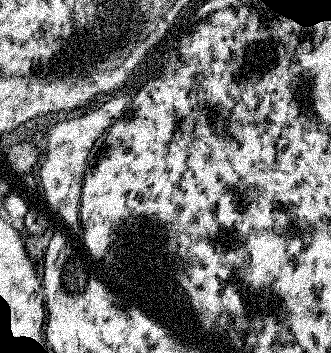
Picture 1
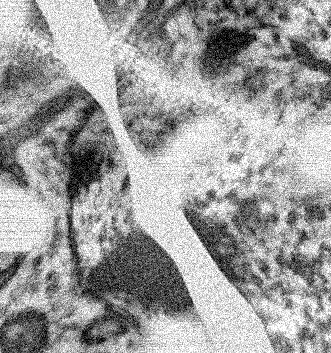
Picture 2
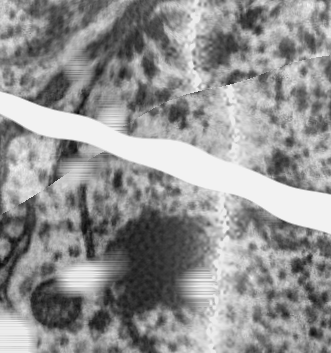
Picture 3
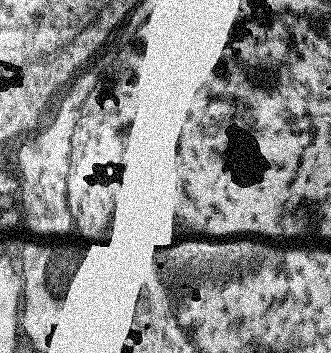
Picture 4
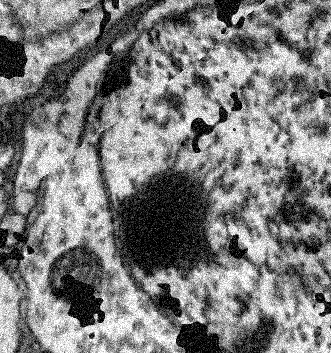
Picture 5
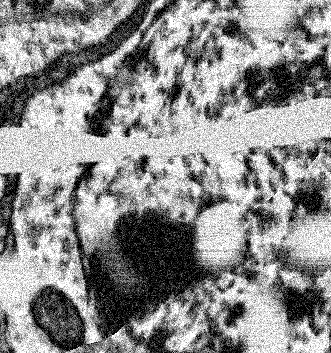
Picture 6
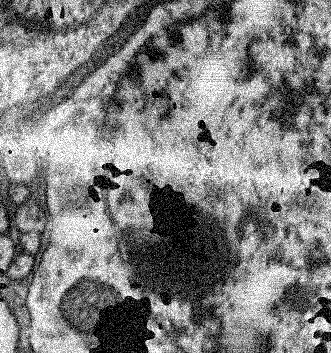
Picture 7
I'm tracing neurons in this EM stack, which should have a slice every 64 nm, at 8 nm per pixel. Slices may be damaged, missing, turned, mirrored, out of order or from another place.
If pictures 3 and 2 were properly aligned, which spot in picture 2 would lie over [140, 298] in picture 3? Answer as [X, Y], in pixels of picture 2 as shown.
[144, 301]

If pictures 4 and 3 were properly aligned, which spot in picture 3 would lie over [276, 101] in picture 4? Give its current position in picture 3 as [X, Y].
[220, 74]

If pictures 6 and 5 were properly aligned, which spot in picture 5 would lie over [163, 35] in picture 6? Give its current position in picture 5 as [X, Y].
[155, 49]

